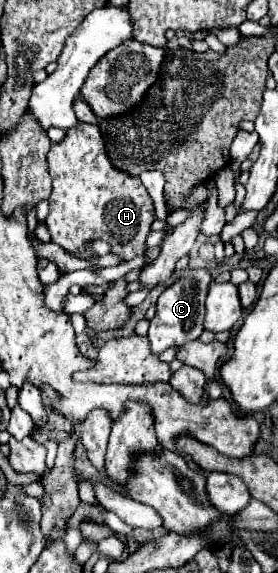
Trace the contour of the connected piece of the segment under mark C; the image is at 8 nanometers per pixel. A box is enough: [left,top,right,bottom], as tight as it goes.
[148,269,210,353]

